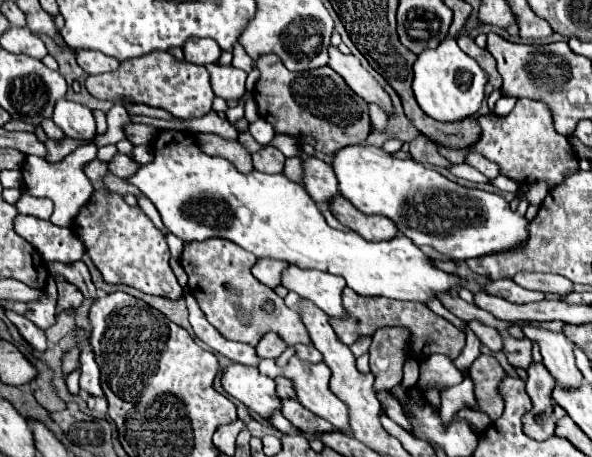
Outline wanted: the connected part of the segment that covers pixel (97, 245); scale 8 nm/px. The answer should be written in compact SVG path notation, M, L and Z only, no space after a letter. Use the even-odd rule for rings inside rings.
M95 181L93 187L89 203L85 203L75 217L73 233L81 239L85 253L101 271L103 281L109 285L129 285L147 295L159 295L171 301L181 299L183 289L169 267L169 247L165 235L153 225L141 207L127 205L119 193L105 189L103 183Z

